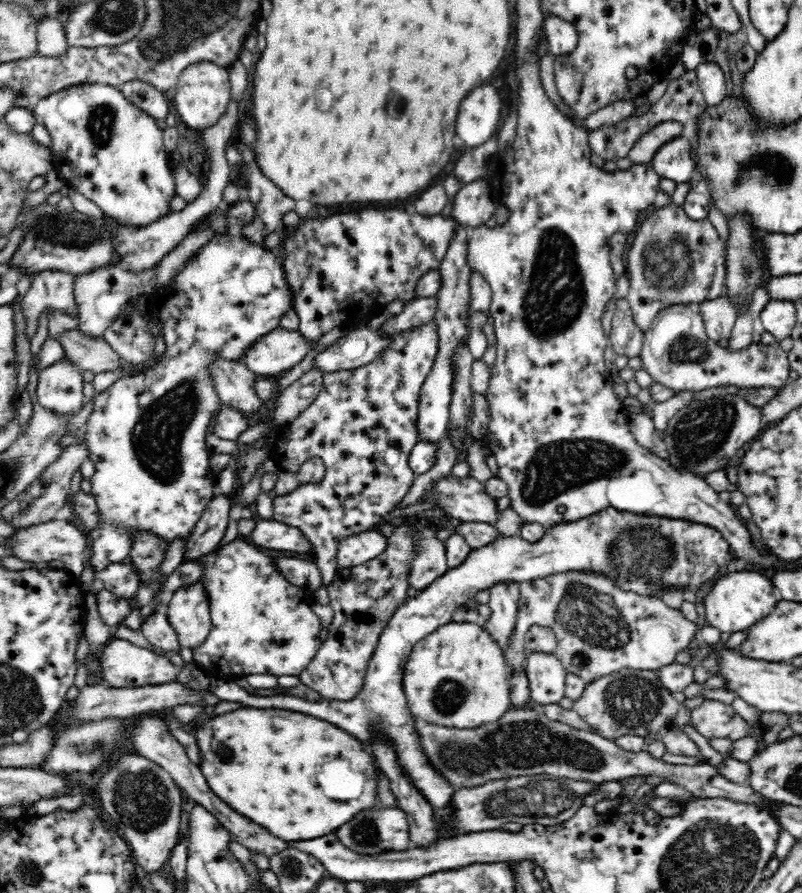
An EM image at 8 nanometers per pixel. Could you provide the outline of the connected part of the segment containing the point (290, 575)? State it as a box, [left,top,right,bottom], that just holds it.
[273,555,322,593]

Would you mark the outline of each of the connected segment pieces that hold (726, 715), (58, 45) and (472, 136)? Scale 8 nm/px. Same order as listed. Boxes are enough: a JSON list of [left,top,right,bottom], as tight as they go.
[[691,699,747,740],[37,14,69,56],[456,84,502,148]]

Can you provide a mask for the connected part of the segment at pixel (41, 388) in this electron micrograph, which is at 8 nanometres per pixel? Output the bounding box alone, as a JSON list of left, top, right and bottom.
[36,363,86,414]

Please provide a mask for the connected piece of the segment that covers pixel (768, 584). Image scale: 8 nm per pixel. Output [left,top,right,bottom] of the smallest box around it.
[704,571,780,633]

